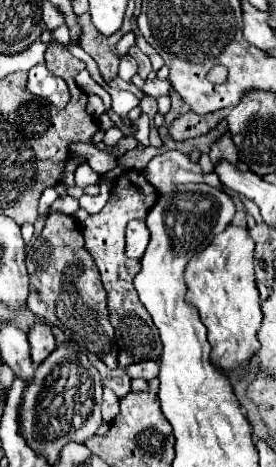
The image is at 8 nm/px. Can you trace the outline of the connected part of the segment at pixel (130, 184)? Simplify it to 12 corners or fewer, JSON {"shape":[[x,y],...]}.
{"shape":[[145,171],[115,179],[83,223],[119,345],[119,367],[157,361],[159,331],[133,287],[125,229],[159,193]]}

